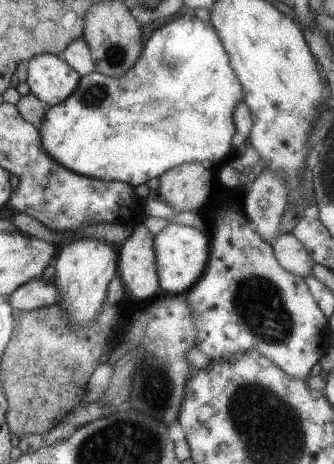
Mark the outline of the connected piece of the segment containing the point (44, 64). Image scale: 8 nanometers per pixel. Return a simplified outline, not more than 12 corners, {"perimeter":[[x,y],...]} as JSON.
{"perimeter":[[59,55],[28,62],[31,93],[49,107],[78,88],[78,74]]}

